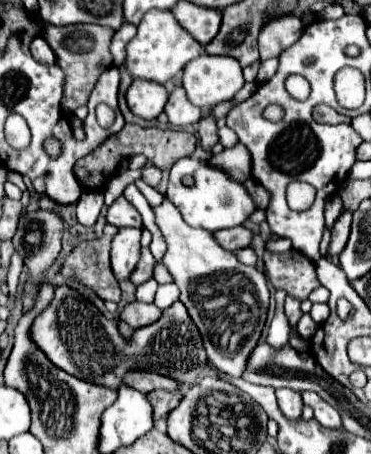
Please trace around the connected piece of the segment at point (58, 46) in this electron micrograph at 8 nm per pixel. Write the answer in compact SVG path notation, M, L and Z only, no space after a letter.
M36 19L36 21L42 27L42 37L48 41L48 45L52 47L52 51L56 55L56 63L62 67L62 71L66 75L60 107L72 113L76 107L88 103L88 97L90 97L100 73L104 73L112 65L112 55L108 51L108 45L110 45L110 39L114 35L114 29L102 27L102 25L56 27L56 25L44 23L42 19Z

